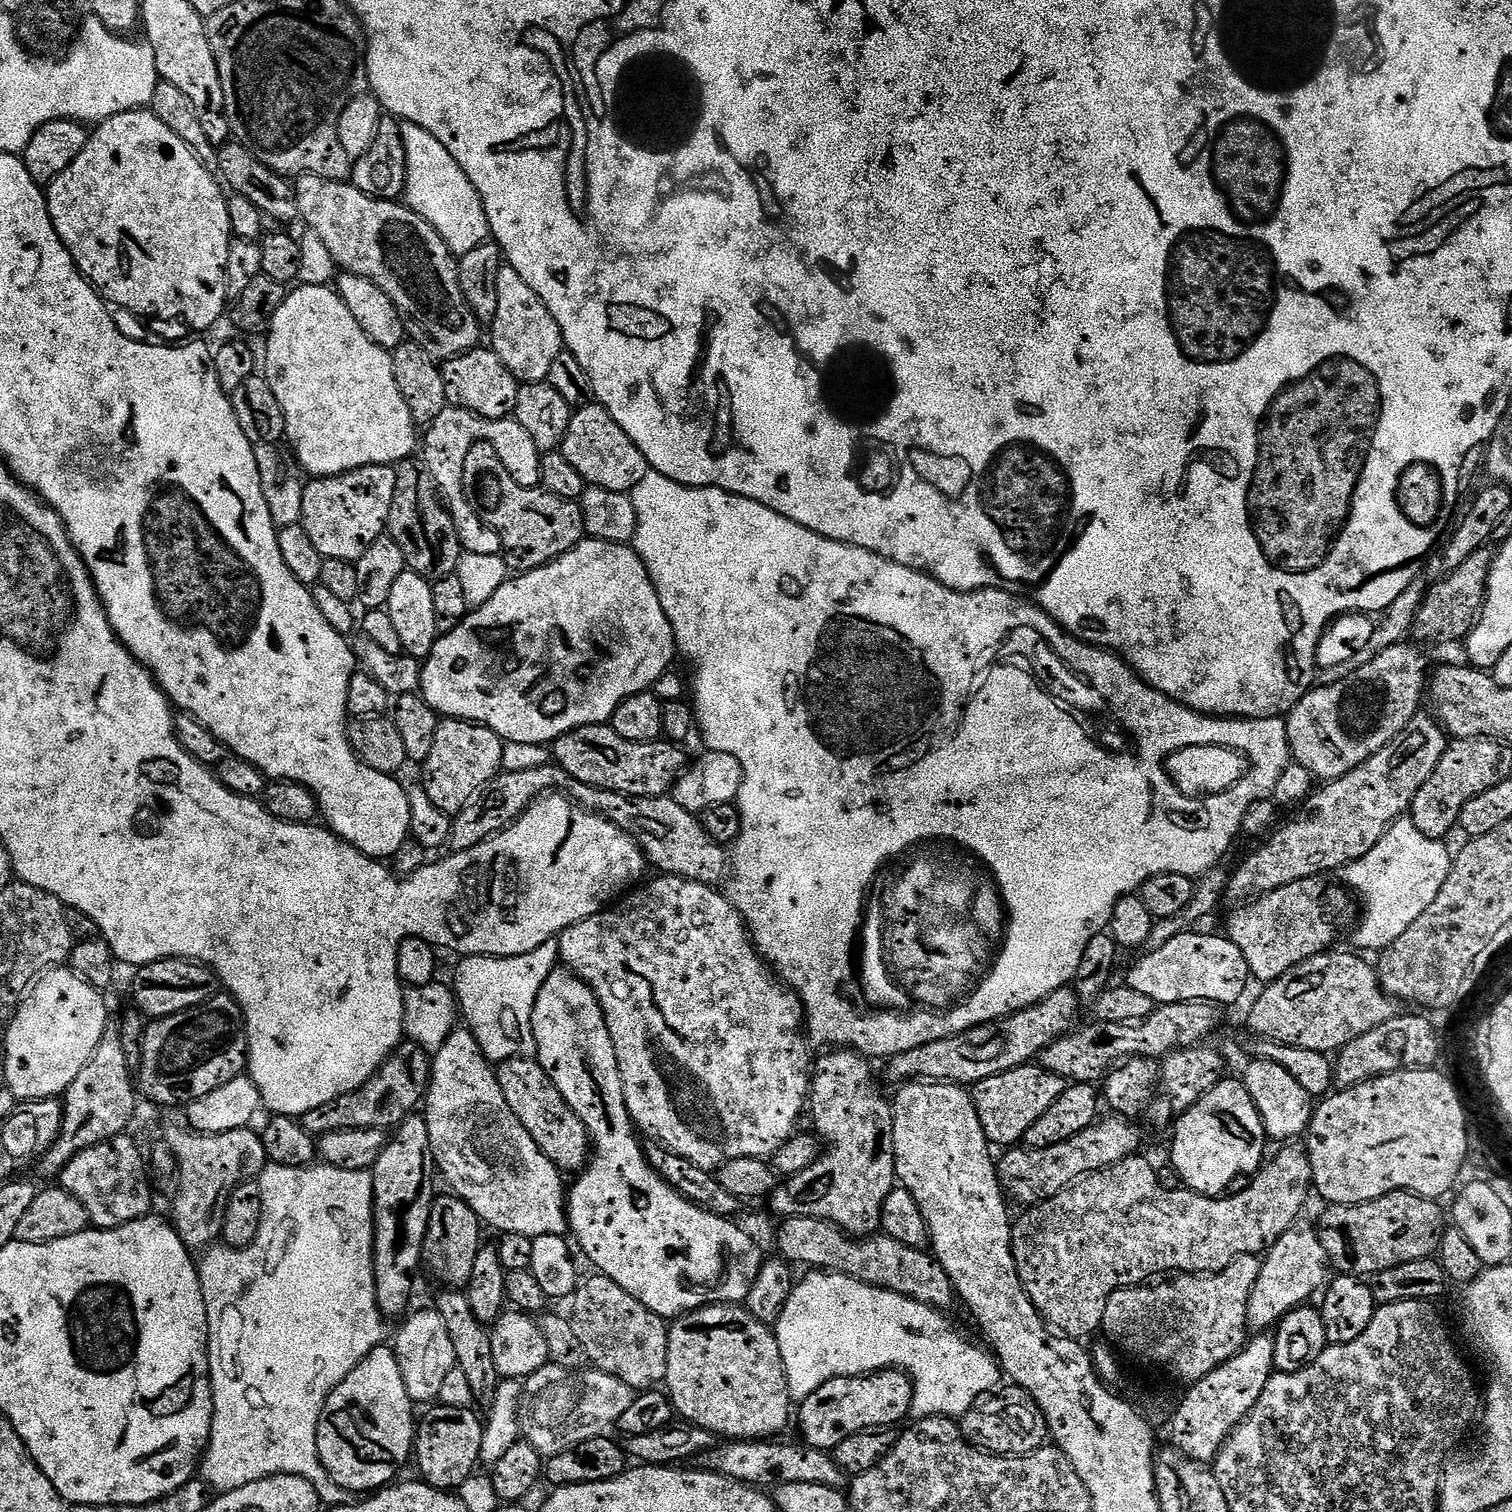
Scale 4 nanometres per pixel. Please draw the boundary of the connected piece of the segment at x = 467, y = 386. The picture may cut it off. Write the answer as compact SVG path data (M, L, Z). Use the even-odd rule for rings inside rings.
M478 346L461 356L449 357L441 365L441 372L444 398L451 407L483 416L502 416L515 411L519 381L506 370L492 349Z

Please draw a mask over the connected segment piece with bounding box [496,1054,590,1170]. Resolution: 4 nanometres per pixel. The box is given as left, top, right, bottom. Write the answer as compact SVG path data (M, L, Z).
M524 1054L512 1056L508 1060L499 1061L496 1068L496 1077L502 1086L502 1094L506 1094L506 1102L510 1102L510 1110L514 1110L518 1122L522 1122L522 1126L526 1126L526 1130L532 1135L534 1142L538 1142L542 1154L546 1154L546 1158L550 1158L550 1162L554 1162L557 1168L561 1170L583 1169L590 1160L590 1137L587 1126L576 1117L575 1110L562 1098L562 1094L554 1086L554 1082L548 1077L543 1066L535 1059L527 1060L526 1057L527 1055Z

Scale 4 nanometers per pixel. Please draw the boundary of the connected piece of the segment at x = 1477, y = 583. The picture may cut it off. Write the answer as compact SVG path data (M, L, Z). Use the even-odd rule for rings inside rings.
M1488 546L1478 549L1474 555L1466 558L1466 562L1462 562L1462 566L1458 566L1458 570L1437 579L1436 585L1425 594L1424 601L1416 612L1416 625L1412 628L1413 634L1417 636L1415 639L1421 645L1452 644L1455 640L1463 641L1472 631L1488 591L1488 575L1494 559L1493 549L1490 549L1491 547Z

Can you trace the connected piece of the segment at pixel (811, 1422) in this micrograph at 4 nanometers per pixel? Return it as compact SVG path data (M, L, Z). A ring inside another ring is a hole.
M884 1369L867 1376L840 1377L830 1379L801 1403L802 1424L808 1428L809 1443L820 1441L820 1427L831 1424L836 1419L843 1435L855 1434L863 1429L869 1420L876 1422L890 1416L894 1422L900 1421L912 1408L911 1377L899 1369Z

